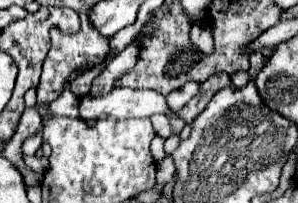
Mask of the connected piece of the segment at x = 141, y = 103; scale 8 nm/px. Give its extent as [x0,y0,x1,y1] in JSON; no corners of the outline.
[80,87,184,155]

